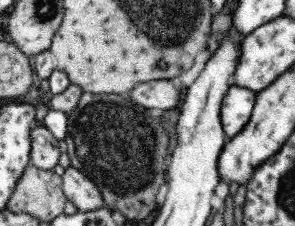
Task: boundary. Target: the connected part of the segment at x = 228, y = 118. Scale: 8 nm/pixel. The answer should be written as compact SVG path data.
M233 84L227 89L220 104L220 123L227 139L235 136L249 120L255 93Z

